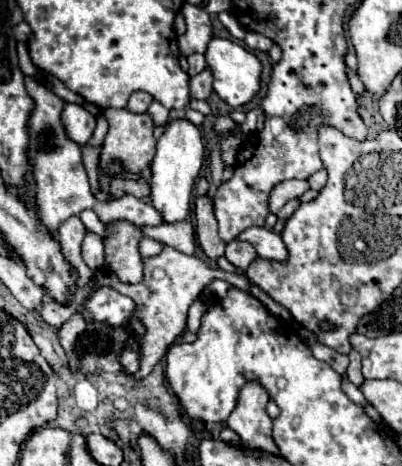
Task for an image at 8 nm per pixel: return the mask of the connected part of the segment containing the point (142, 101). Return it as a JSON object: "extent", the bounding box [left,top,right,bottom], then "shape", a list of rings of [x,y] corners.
{"extent":[128,92,152,112],"shape":[[[134,92],[132,96],[130,96],[130,100],[128,100],[128,110],[130,112],[146,112],[148,110],[148,106],[152,104],[152,96],[148,94],[148,92]]]}

